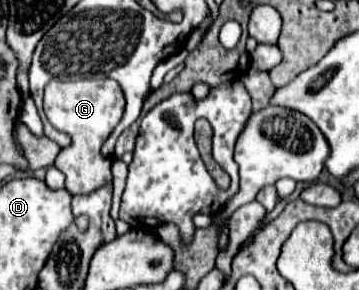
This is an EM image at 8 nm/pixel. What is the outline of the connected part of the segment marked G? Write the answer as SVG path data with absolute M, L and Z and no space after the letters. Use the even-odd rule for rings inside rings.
M106 78L80 79L80 81L50 81L48 87L44 89L43 110L48 117L48 121L52 123L52 127L56 127L58 131L64 131L66 135L72 137L72 145L62 149L56 157L56 169L60 169L65 175L65 189L68 189L72 195L82 195L82 193L90 193L94 191L94 187L102 187L106 183L112 181L112 173L110 173L110 159L100 155L100 147L102 143L108 139L108 135L112 133L112 129L118 125L122 111L124 111L124 95L122 95L121 87L116 81Z

